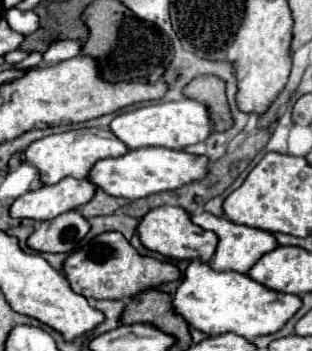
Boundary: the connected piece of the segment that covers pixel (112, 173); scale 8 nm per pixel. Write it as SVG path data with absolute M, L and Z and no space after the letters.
M139 148L139 150L129 150L127 154L123 154L119 158L99 160L87 174L87 180L91 180L91 184L101 188L109 196L137 200L137 198L145 198L145 196L151 196L157 192L175 190L193 180L201 180L207 174L207 164L209 164L209 160L205 156L187 154L183 150Z

